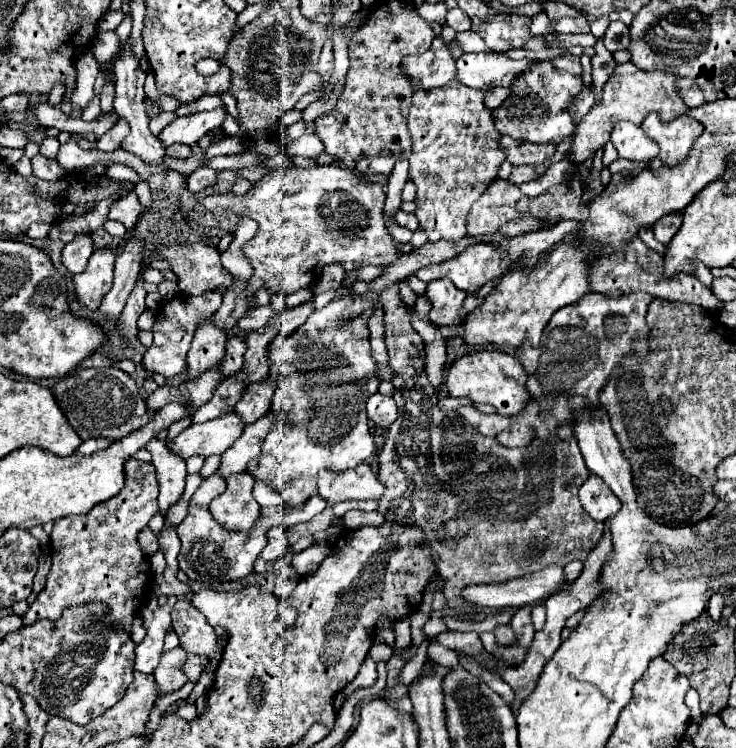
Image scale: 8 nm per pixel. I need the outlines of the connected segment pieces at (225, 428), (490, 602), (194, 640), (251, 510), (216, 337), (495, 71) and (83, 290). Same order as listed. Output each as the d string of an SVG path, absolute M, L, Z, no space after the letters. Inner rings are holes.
M232 412L202 424L192 424L190 428L182 430L174 440L166 442L166 448L182 460L188 460L196 454L206 458L212 454L224 454L228 446L232 446L232 442L240 438L240 434L240 420L236 420L236 414Z
M548 566L540 572L532 572L532 574L526 574L524 578L514 578L504 584L466 586L462 590L462 598L470 604L492 608L492 610L526 606L558 590L562 584L562 576L564 576L562 566Z
M178 600L172 608L172 630L188 654L216 654L216 634L206 618L188 602Z
M246 472L232 474L226 482L226 492L210 502L210 512L212 512L214 520L220 522L222 526L226 526L228 530L240 530L240 532L252 530L252 524L260 518L260 506L252 496L252 486L254 486L254 478L250 474L246 474Z
M212 318L200 326L200 330L194 334L192 346L186 356L186 374L188 380L196 380L204 372L216 368L222 362L222 356L226 352L226 340L228 334L220 334L220 330L212 330Z
M500 52L462 54L456 60L456 80L474 90L488 90L496 86L508 88L516 74L524 72L528 60L512 60Z
M98 250L90 256L86 270L72 278L76 302L86 310L96 310L104 294L112 288L114 258L112 250Z

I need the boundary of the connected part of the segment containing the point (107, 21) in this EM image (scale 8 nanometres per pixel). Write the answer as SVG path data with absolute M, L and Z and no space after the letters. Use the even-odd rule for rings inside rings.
M116 10L116 12L106 12L100 20L98 20L98 26L96 26L96 32L106 32L106 30L116 30L118 24L124 20L124 14L122 10Z

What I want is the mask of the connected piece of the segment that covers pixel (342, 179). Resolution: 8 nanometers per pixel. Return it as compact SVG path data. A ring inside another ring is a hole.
M310 166L310 168L280 168L272 170L264 180L256 182L244 196L234 194L212 194L202 200L204 210L224 210L230 208L238 216L252 218L258 224L256 236L244 246L244 256L250 260L252 276L244 288L246 298L252 308L258 306L256 292L266 288L272 294L288 296L304 286L314 284L322 276L322 268L332 262L342 262L346 270L354 270L366 264L388 266L394 264L400 256L410 254L414 246L410 242L396 244L396 240L388 234L386 222L382 216L384 208L384 190L380 182L368 178L364 174L356 174L354 170L340 166Z

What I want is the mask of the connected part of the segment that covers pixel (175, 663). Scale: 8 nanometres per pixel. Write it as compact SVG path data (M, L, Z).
M174 648L174 650L166 652L166 654L162 654L160 664L154 670L156 690L158 690L160 696L176 692L176 690L180 690L188 682L188 678L182 672L186 656L188 654L184 654L184 650L180 650L180 648Z

